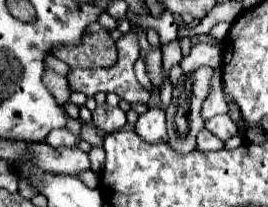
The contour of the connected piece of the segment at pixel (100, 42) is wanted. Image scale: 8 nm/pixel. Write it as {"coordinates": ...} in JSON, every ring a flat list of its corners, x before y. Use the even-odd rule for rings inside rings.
{"coordinates":[[92,22,84,32,82,42,76,46,58,46,54,56,72,68,112,66,116,62,116,44,98,22]]}

